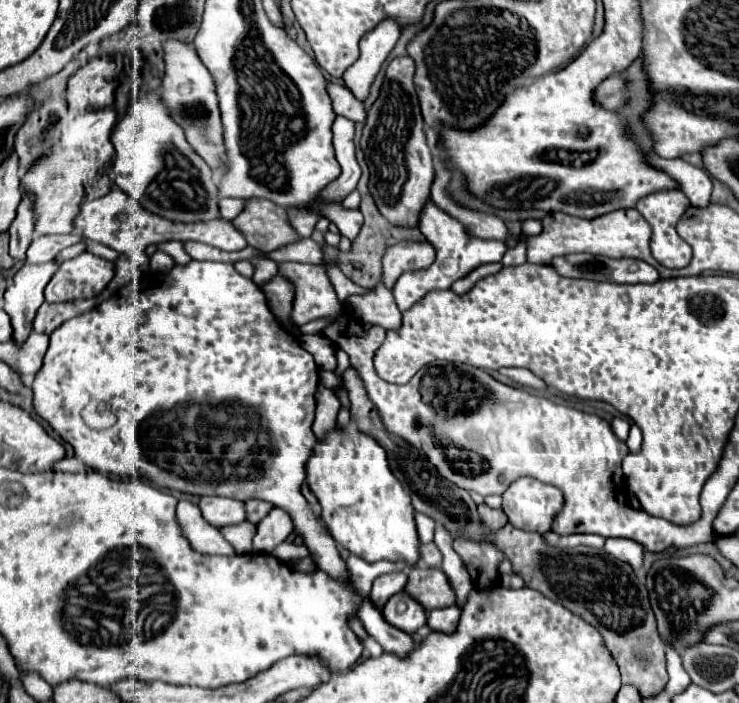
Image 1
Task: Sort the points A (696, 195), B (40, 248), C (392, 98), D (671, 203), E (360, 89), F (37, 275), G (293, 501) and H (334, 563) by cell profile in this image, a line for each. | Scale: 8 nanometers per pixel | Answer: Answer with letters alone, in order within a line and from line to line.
A
B
C
D
E
F
G H

